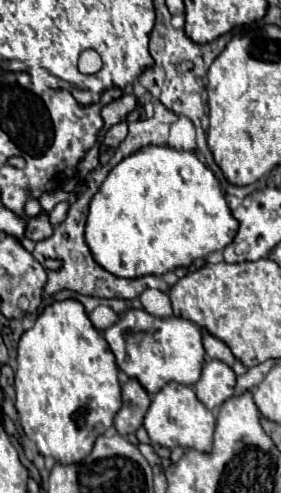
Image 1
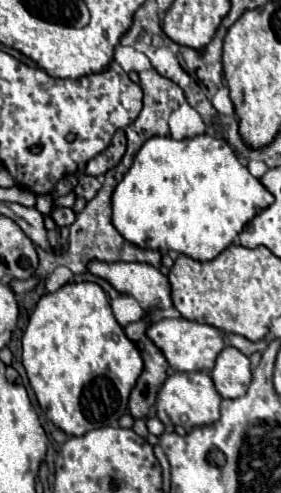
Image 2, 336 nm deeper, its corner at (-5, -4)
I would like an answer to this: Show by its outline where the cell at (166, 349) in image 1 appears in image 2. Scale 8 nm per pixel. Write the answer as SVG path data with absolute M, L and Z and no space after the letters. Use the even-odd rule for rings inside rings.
M186 318L158 320L156 324L152 324L148 328L146 334L162 350L170 368L176 370L176 372L194 372L194 370L208 370L210 372L214 368L218 354L226 346L222 330L218 330L216 326L210 326L210 324L192 322L192 320L186 320Z

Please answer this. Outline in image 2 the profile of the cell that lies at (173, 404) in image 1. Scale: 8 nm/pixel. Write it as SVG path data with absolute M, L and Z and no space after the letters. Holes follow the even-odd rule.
M174 372L166 378L158 400L156 400L156 412L162 424L174 424L174 426L184 426L184 428L196 428L196 426L206 426L218 420L220 416L220 402L222 396L214 388L214 382L210 374L206 372Z

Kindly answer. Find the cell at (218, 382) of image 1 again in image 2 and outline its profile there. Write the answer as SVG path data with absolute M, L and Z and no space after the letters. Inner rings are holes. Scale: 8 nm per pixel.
M226 346L210 376L222 398L240 398L250 384L250 360L238 348Z

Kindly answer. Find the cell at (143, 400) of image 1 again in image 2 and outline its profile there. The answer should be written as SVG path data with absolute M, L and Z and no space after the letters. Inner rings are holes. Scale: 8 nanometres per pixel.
M146 314L142 320L128 324L126 336L138 346L142 358L144 358L144 370L130 394L130 414L134 418L146 418L156 402L158 390L164 384L168 376L168 362L164 354L154 346L154 342L146 336L146 328L150 326L150 314Z

